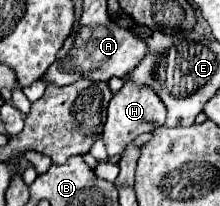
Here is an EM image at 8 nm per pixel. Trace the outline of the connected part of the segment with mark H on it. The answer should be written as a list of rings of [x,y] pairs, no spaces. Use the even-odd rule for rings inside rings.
[[[125,79],[125,85],[117,95],[113,95],[109,109],[107,109],[107,123],[103,129],[103,143],[107,147],[109,157],[121,157],[125,147],[141,133],[151,133],[155,127],[165,125],[167,109],[159,101],[159,97],[153,93],[151,87],[137,87],[129,79]]]

